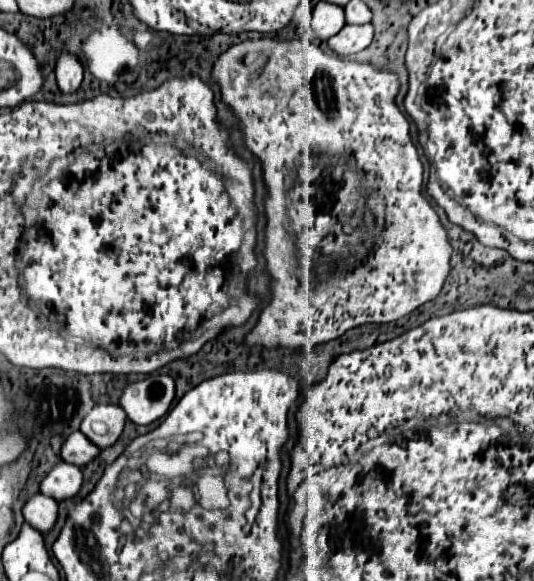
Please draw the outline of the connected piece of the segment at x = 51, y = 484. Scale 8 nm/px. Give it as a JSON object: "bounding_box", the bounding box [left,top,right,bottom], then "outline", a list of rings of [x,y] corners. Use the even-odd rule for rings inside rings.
{"bounding_box":[40,462,82,502],"outline":[[[58,462],[40,484],[40,492],[56,502],[74,498],[82,488],[82,470],[68,462]]]}

